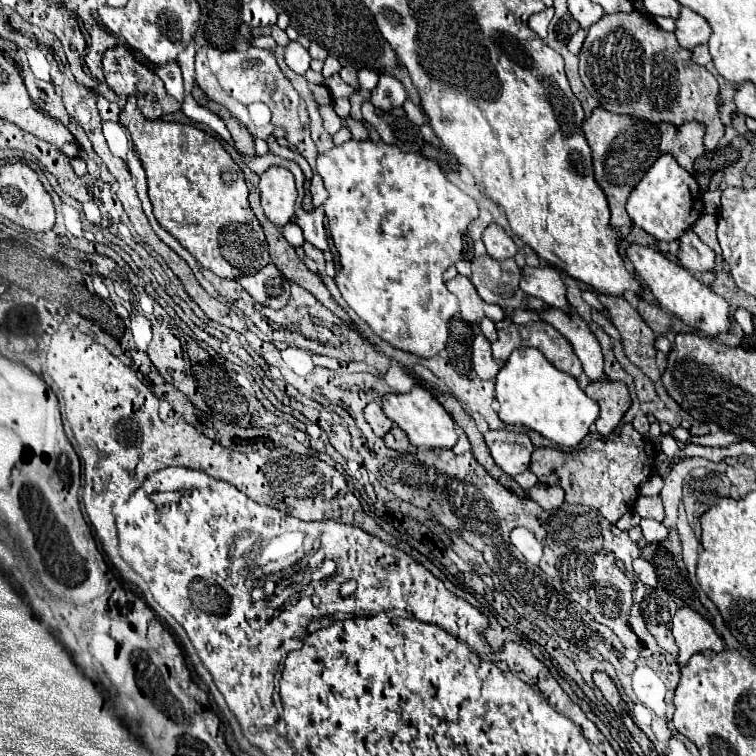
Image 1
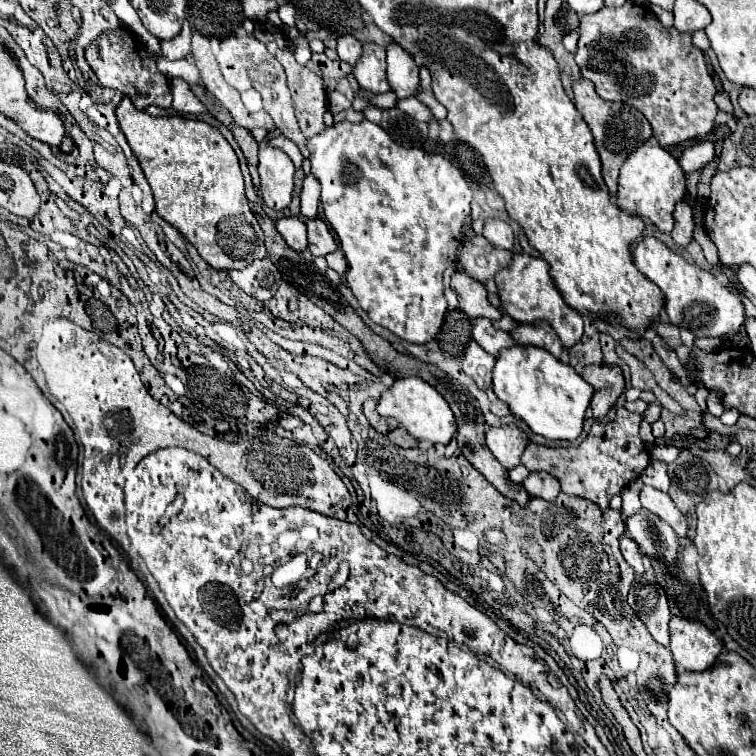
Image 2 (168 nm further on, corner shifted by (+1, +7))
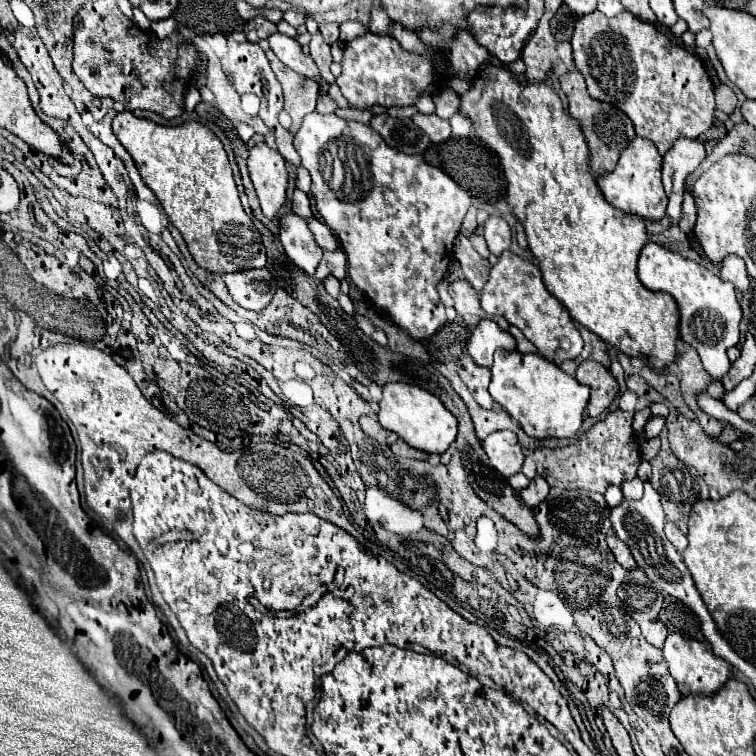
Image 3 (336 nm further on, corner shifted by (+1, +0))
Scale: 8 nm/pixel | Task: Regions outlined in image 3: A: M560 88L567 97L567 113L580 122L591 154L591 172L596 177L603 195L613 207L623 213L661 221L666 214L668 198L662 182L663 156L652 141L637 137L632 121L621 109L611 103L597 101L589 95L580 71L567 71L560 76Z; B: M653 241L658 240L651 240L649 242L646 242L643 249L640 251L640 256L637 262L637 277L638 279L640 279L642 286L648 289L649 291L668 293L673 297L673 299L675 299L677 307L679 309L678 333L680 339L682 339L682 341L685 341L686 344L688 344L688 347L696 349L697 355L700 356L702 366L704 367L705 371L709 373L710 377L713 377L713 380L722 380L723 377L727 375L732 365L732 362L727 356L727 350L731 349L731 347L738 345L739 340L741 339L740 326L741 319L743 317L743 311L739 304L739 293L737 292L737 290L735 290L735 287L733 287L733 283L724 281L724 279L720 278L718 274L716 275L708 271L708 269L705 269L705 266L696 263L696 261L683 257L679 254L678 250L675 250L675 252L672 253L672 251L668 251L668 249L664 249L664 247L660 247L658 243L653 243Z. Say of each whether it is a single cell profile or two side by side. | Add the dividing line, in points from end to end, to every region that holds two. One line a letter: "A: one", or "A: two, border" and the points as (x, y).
A: two, border (636, 135), (619, 153), (615, 166), (606, 174), (596, 177)
B: one

